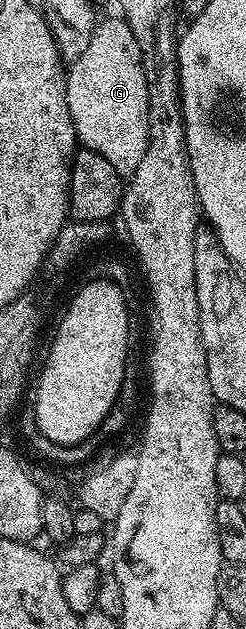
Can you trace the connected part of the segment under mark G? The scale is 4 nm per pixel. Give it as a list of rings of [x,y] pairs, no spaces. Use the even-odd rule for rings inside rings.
[[[102,18],[91,33],[91,41],[84,53],[79,53],[75,62],[68,64],[65,77],[65,96],[75,125],[78,144],[86,151],[99,153],[119,173],[122,180],[132,179],[135,169],[143,162],[149,140],[149,101],[147,97],[147,77],[141,64],[141,50],[124,18]]]

